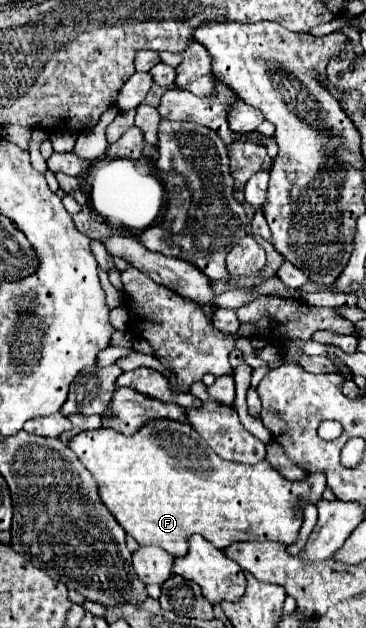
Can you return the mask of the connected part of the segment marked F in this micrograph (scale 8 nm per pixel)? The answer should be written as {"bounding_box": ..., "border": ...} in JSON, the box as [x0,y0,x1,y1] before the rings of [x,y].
{"bounding_box":[69,419,325,557],"border":[[[159,419],[159,421],[149,421],[145,425],[145,429],[139,429],[139,433],[131,435],[131,437],[125,437],[113,429],[95,429],[95,431],[87,431],[87,433],[81,433],[77,437],[71,439],[69,447],[77,453],[77,457],[81,459],[81,463],[91,471],[91,475],[97,479],[99,483],[99,495],[103,497],[103,503],[107,505],[107,509],[111,509],[111,513],[115,515],[115,519],[119,521],[119,525],[137,539],[139,545],[157,545],[161,549],[165,549],[167,553],[171,553],[173,557],[183,557],[189,549],[187,541],[191,535],[199,533],[203,535],[207,541],[211,541],[215,547],[219,549],[227,549],[231,543],[237,543],[237,541],[277,541],[277,543],[283,543],[283,545],[293,545],[299,537],[299,529],[301,529],[301,523],[303,523],[303,513],[301,513],[301,507],[305,503],[311,503],[315,505],[323,491],[325,491],[325,477],[319,473],[313,473],[313,475],[307,475],[303,481],[289,481],[285,479],[277,469],[273,469],[267,461],[259,461],[255,465],[245,465],[245,463],[235,463],[235,461],[225,461],[221,459],[205,441],[203,437],[199,437],[199,433],[191,427],[191,425],[185,425],[185,423],[179,423],[179,421],[171,421],[171,419]]]}

